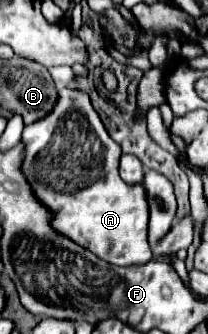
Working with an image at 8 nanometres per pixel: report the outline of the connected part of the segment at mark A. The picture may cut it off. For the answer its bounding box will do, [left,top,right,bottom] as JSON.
[21,89,153,265]

